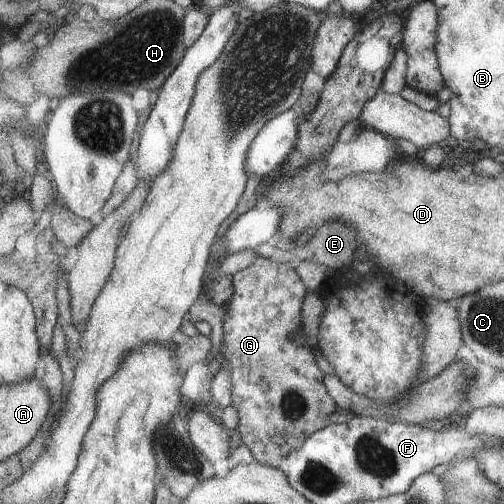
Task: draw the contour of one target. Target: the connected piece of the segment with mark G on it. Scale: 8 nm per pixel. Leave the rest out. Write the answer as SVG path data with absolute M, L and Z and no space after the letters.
M257 257L250 267L240 270L237 274L233 275L233 288L235 291L232 299L225 306L227 310L224 324L226 350L225 360L223 362L223 365L227 361L232 364L234 387L231 405L237 410L237 414L239 414L239 425L233 433L237 438L237 442L245 443L253 451L257 462L279 467L293 449L299 449L312 434L318 433L321 429L331 424L330 416L339 406L330 395L330 391L326 385L327 374L318 365L309 336L305 336L303 333L303 312L301 312L301 308L303 308L303 301L307 298L309 290L306 282L303 282L296 268L293 268L290 263L275 262L273 259Z

